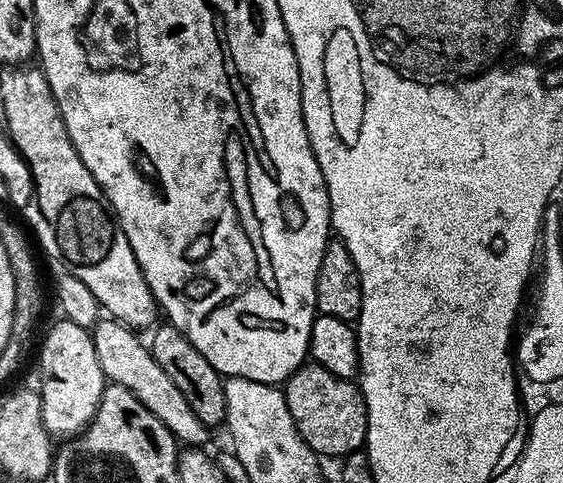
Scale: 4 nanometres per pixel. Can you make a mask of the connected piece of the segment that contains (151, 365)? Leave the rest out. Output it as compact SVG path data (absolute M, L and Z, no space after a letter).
M104 318L96 323L92 330L93 346L103 375L111 383L131 389L132 394L136 394L140 402L164 422L164 426L168 426L169 432L179 443L189 447L203 447L210 438L211 429L196 418L180 390L169 381L168 374L160 369L149 347L136 336L133 329L112 318Z

